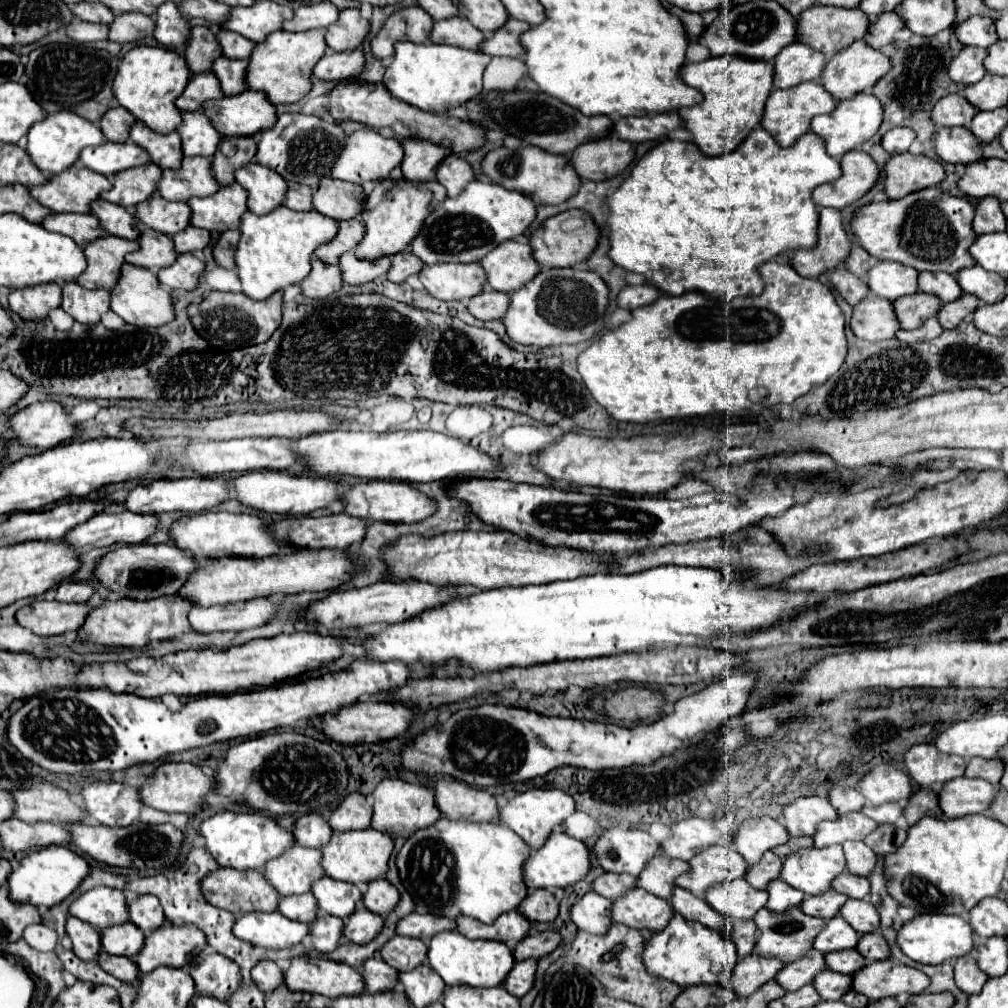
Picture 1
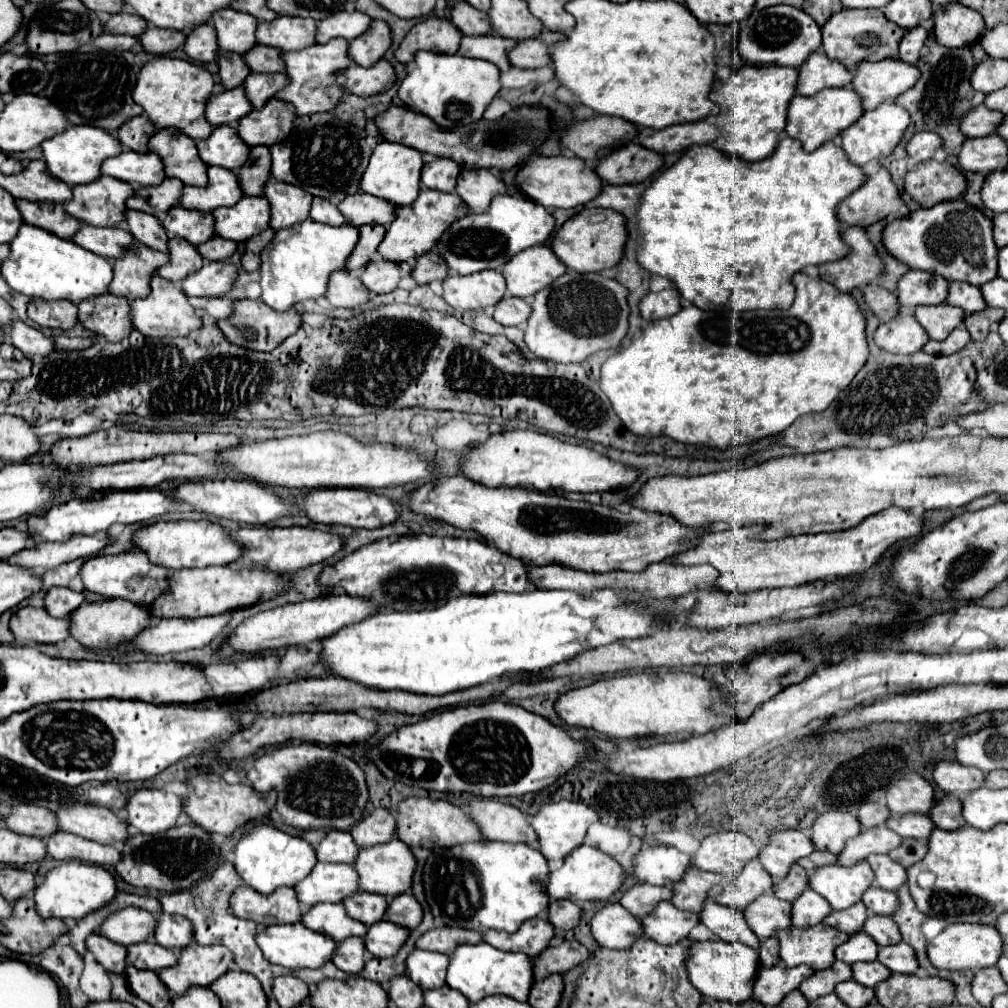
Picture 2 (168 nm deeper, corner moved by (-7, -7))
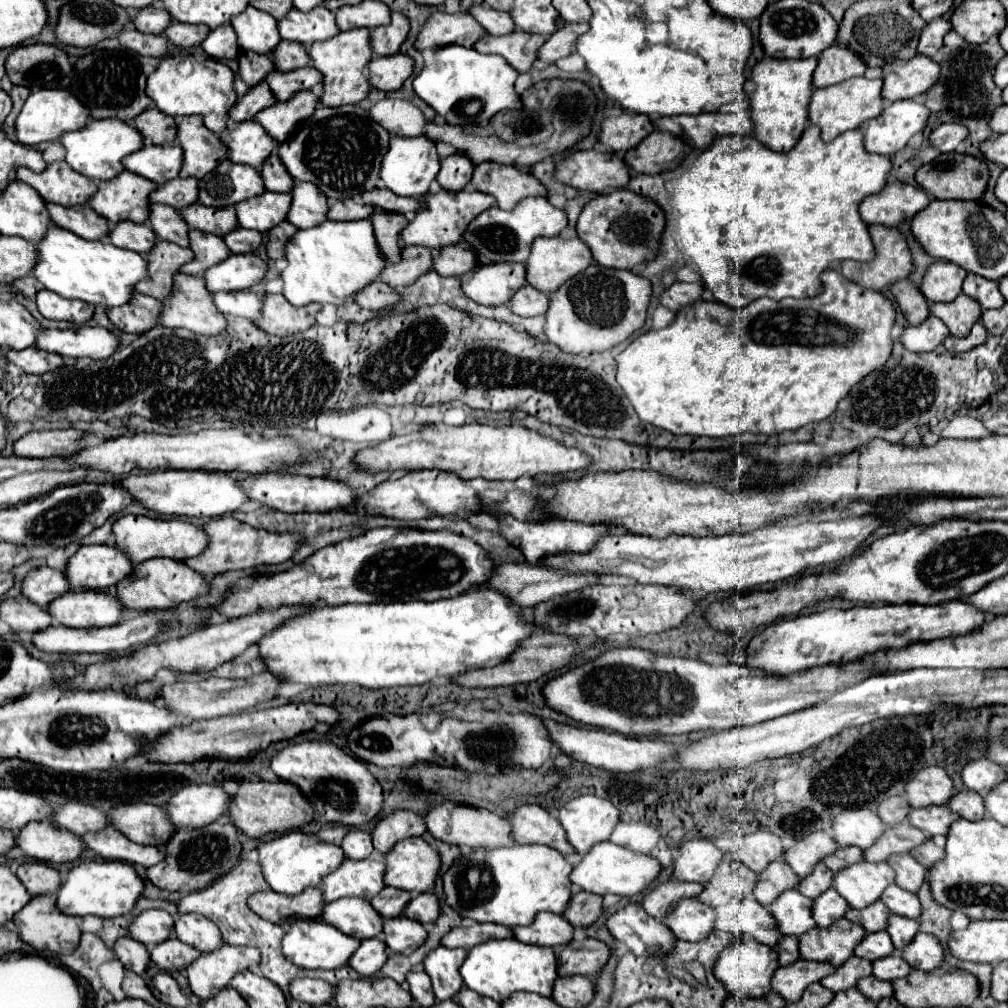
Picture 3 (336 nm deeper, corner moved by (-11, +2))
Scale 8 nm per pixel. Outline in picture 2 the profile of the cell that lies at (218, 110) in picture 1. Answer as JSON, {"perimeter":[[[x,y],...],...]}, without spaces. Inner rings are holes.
{"perimeter":[[[268,99],[262,109],[252,109],[248,115],[240,117],[236,129],[250,147],[272,147],[288,137],[292,129],[292,119],[292,105],[278,99]]]}

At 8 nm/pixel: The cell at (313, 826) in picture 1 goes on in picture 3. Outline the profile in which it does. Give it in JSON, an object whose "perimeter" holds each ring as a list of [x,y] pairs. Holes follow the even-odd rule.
{"perimeter":[[[352,828],[348,832],[348,836],[344,838],[344,842],[342,842],[342,850],[344,850],[346,858],[350,858],[350,860],[364,860],[364,858],[368,858],[372,854],[372,850],[374,850],[370,832]]]}

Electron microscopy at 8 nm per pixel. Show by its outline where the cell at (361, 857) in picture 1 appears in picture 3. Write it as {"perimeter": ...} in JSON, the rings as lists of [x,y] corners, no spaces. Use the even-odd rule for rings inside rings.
{"perimeter":[[[406,838],[386,854],[384,882],[412,894],[422,894],[434,888],[440,868],[440,854],[424,838]]]}

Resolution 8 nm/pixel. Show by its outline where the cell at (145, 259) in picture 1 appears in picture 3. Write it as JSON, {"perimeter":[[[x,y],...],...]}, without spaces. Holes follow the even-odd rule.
{"perimeter":[[[190,230],[190,248],[196,254],[196,258],[180,268],[180,272],[184,274],[204,274],[208,268],[224,262],[230,256],[230,250],[220,236],[196,230]]]}

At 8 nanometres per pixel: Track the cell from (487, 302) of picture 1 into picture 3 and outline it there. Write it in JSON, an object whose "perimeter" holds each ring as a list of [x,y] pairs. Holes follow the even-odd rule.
{"perimeter":[[[530,284],[522,286],[512,300],[508,302],[508,308],[518,314],[518,316],[538,316],[538,314],[546,314],[548,310],[548,296],[536,288],[532,288]]]}

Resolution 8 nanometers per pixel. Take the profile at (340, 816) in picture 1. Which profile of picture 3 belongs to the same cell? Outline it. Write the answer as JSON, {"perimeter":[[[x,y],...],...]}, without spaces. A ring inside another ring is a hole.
{"perimeter":[[[400,810],[378,822],[378,826],[372,832],[372,840],[374,840],[374,848],[380,854],[384,854],[390,852],[390,848],[396,842],[400,842],[400,838],[404,840],[410,836],[422,836],[424,832],[426,832],[426,824],[422,816],[408,810]]]}

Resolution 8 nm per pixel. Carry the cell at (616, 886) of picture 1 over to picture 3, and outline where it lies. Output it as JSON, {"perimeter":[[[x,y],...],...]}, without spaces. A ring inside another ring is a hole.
{"perimeter":[[[664,882],[660,886],[656,886],[654,890],[648,892],[648,896],[642,902],[642,908],[662,920],[672,912],[672,906],[676,906],[680,900],[684,898],[698,898],[700,892],[704,890],[702,884],[690,884],[690,882]]]}

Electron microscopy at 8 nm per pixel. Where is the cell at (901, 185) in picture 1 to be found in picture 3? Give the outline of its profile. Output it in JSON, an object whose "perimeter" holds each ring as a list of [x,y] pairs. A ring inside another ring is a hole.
{"perimeter":[[[956,152],[940,154],[938,158],[934,158],[930,164],[924,164],[916,172],[916,182],[924,190],[932,192],[936,198],[944,198],[944,200],[982,200],[988,186],[988,178],[990,178],[990,172],[982,158],[956,154]]]}

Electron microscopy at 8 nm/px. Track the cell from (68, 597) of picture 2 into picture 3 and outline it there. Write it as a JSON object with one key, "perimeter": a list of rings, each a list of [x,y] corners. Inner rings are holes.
{"perimeter":[[[40,566],[30,570],[22,580],[22,594],[38,604],[40,608],[48,608],[52,600],[66,594],[70,590],[66,576],[60,570],[54,570],[50,566]]]}

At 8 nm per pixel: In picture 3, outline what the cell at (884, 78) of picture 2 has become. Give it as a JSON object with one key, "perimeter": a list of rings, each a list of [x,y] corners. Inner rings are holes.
{"perimeter":[[[914,56],[908,62],[894,60],[884,66],[884,90],[882,96],[888,102],[914,98],[928,92],[940,78],[940,64],[928,56]]]}

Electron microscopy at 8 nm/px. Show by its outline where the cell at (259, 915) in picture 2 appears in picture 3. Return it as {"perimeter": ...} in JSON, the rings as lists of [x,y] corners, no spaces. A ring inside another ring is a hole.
{"perimeter":[[[308,888],[308,890],[304,890],[304,892],[298,894],[298,896],[286,896],[286,894],[276,894],[276,892],[268,890],[268,892],[260,892],[260,894],[250,896],[248,906],[250,906],[258,916],[262,916],[262,918],[268,920],[268,922],[274,922],[274,924],[290,924],[290,922],[302,920],[302,918],[304,918],[304,920],[320,918],[320,908],[324,908],[324,898],[320,896],[320,888]]]}

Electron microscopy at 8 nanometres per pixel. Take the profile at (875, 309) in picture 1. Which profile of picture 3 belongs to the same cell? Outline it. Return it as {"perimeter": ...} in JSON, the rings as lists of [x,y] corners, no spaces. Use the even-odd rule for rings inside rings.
{"perimeter":[[[930,316],[924,324],[920,326],[908,326],[902,334],[900,334],[900,340],[902,344],[912,350],[912,352],[932,352],[936,350],[946,338],[950,336],[946,324],[936,318],[936,316]]]}

